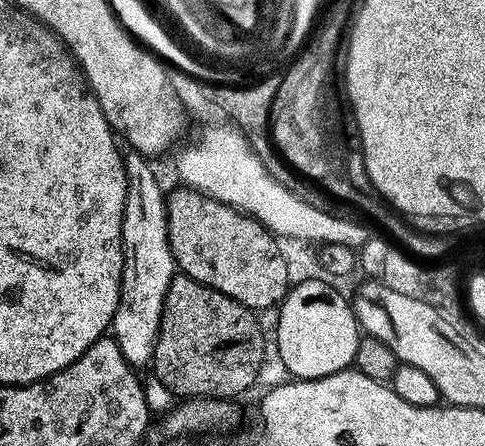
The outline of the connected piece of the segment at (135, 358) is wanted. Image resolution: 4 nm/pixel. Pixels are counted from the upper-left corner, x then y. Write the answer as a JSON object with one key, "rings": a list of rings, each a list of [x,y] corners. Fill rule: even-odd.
{"rings":[[[127,152],[123,158],[126,171],[126,195],[124,219],[121,225],[122,245],[122,281],[121,298],[118,301],[117,311],[111,321],[111,332],[131,368],[141,369],[148,367],[154,356],[155,341],[158,338],[160,319],[163,315],[164,299],[167,297],[168,287],[177,272],[177,265],[171,253],[167,237],[167,209],[166,193],[150,167],[151,162],[141,153]]]}

